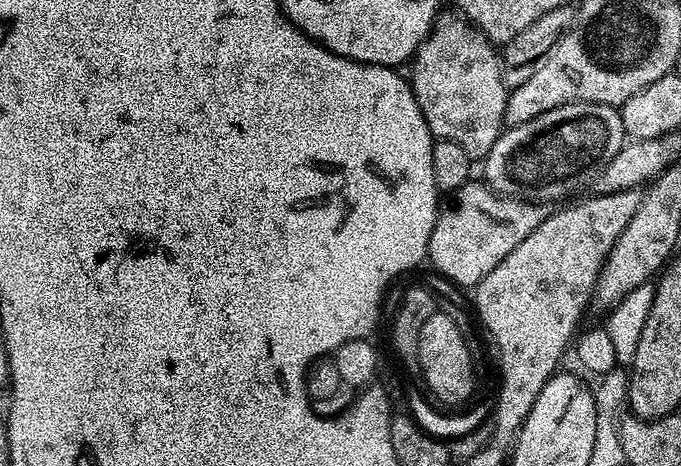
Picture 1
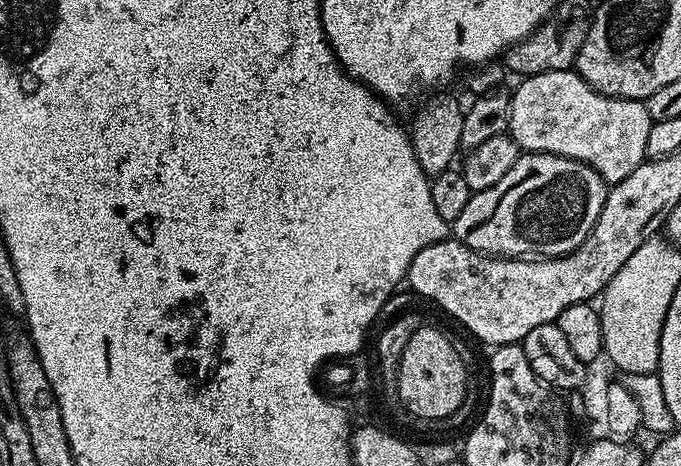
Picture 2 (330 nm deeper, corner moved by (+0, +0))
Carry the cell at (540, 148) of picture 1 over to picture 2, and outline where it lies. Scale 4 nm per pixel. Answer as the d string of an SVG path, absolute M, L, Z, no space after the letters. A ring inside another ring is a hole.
M524 152L516 159L514 166L510 166L510 171L499 182L494 182L494 186L486 186L486 190L472 194L470 202L466 202L466 206L462 209L462 214L458 214L456 221L450 225L450 232L460 244L466 245L467 248L475 252L481 252L483 256L497 258L551 258L553 256L564 256L567 252L573 252L578 246L582 246L582 242L586 242L594 222L598 222L598 214L602 214L602 206L608 197L608 190L609 185L605 184L604 179L588 164L578 162L574 158L550 154L549 152Z

